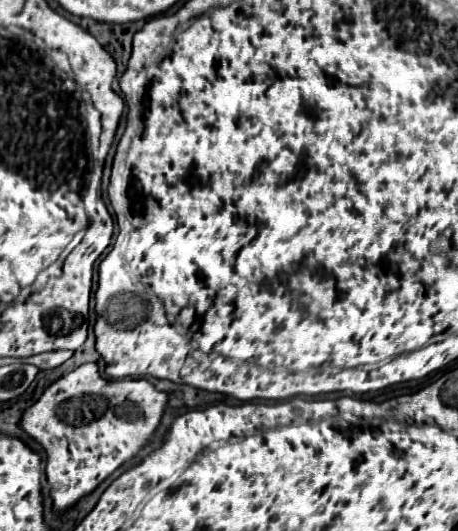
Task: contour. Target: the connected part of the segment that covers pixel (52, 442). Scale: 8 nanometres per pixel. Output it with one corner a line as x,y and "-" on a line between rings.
85,363
49,385
39,401
25,411
21,427
31,437
35,437
47,451
47,481
51,485
55,511
65,511
65,507
75,503
79,497
91,493
105,477
121,467
121,463
131,459
155,433
163,417
165,405
167,393
157,391
147,379
103,379
95,363

